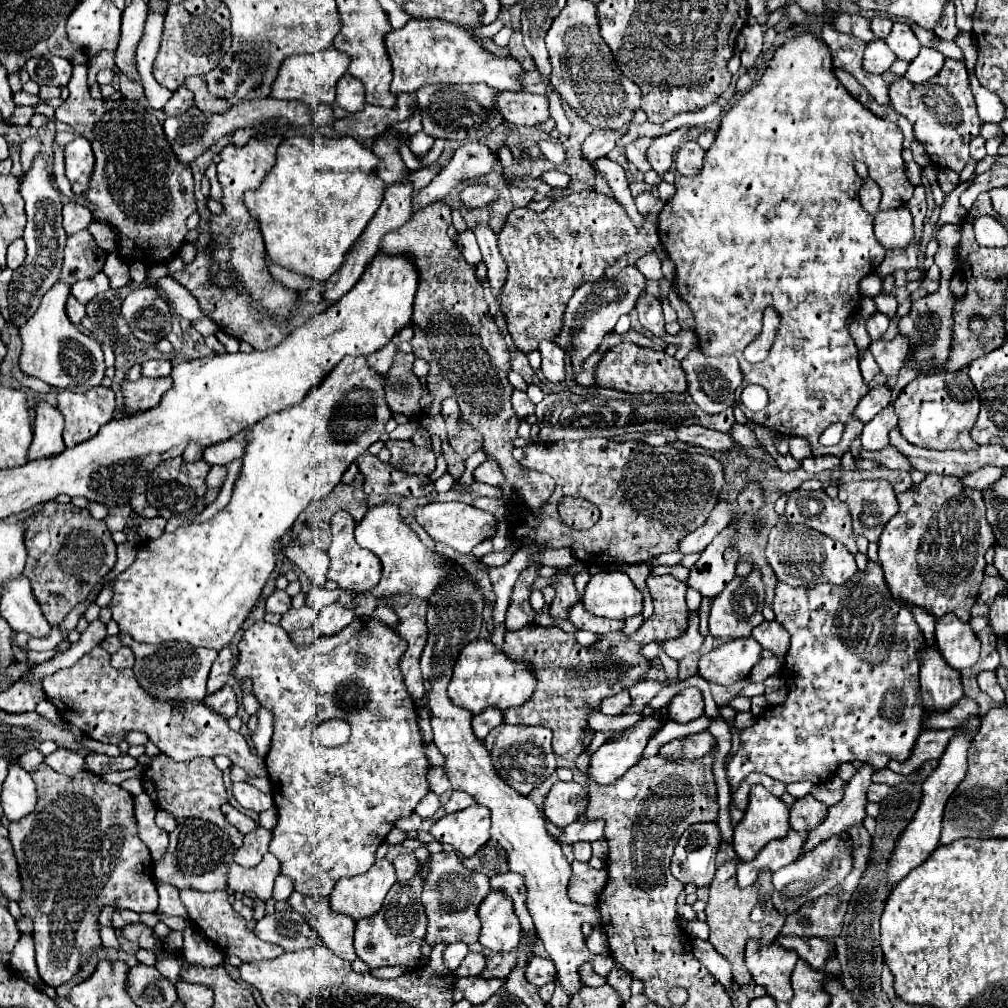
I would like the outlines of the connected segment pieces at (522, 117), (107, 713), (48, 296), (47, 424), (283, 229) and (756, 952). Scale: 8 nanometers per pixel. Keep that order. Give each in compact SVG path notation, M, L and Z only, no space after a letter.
M500 91L494 95L494 109L502 115L506 123L534 127L550 119L548 97L532 93L510 93Z
M94 647L76 665L44 677L42 689L64 721L80 727L96 741L116 745L124 739L126 731L142 731L174 761L226 755L234 765L244 767L254 777L268 775L264 759L254 755L246 739L228 727L228 719L224 715L202 701L164 701L150 695L138 683L132 669L114 669L110 665L110 655L102 647Z
M56 281L42 297L40 307L36 313L28 319L28 323L20 329L22 337L22 355L20 355L20 369L26 375L38 377L52 387L66 389L72 383L72 391L80 391L80 383L84 381L84 391L88 387L100 385L104 377L104 353L96 339L92 339L86 333L80 333L80 329L70 323L66 315L66 299L70 295L70 285L64 281Z
M48 403L36 405L36 421L34 421L34 441L28 449L28 461L56 457L66 447L62 441L64 419L56 407Z
M316 133L314 137L296 135L284 139L278 145L276 165L270 175L264 177L258 189L244 193L244 205L258 223L270 259L280 267L308 275L316 281L326 281L334 271L338 271L346 251L354 245L382 203L386 185L376 173L378 163L380 159L354 137L324 139L324 135Z
M750 939L746 943L746 965L752 973L754 983L764 985L768 995L776 1001L790 1001L790 973L794 969L798 955L792 949L786 949L778 943L758 943Z

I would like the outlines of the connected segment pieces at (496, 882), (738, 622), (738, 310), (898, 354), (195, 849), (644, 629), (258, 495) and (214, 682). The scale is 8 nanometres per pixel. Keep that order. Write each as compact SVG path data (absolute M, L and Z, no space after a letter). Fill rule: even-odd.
M504 873L504 875L496 875L490 879L491 887L500 887L504 889L504 893L514 899L514 909L516 909L516 915L520 917L520 923L522 923L522 931L528 931L532 933L534 931L534 923L532 923L532 917L526 909L526 887L524 887L524 879L518 875L518 873Z
M758 569L750 571L746 577L734 577L728 587L714 597L710 607L710 635L712 637L724 637L724 639L738 639L738 637L750 637L750 631L764 621L762 609L764 609L764 581L762 573Z
M806 31L806 33L800 33L798 37L794 39L786 39L774 53L774 57L768 61L760 81L744 95L740 95L740 99L736 101L736 105L724 113L722 121L720 121L720 129L716 133L716 141L712 143L712 147L706 151L706 157L704 157L704 167L700 171L700 175L694 175L694 177L682 177L682 175L676 175L676 195L666 203L664 211L660 213L660 221L658 221L658 235L660 235L660 241L666 245L666 251L670 255L670 259L676 263L676 291L680 293L680 297L692 307L694 315L696 315L696 335L700 339L700 351L704 351L704 355L742 355L746 345L752 343L758 335L760 335L760 329L762 329L762 311L764 307L776 307L780 311L780 317L782 317L782 323L780 323L780 329L776 333L776 339L774 339L774 345L768 353L768 359L764 359L762 363L748 363L748 361L740 361L740 369L742 369L742 385L738 387L738 401L740 401L740 391L746 387L746 385L762 385L768 395L770 395L770 401L768 401L768 407L762 409L762 411L748 411L748 419L758 423L758 425L764 425L780 435L798 435L798 437L804 437L810 447L812 447L812 453L814 455L844 455L852 443L852 439L856 435L862 433L862 427L864 423L858 421L854 417L854 409L858 407L860 399L868 393L868 383L864 381L862 373L860 373L860 367L858 367L858 349L854 345L854 339L850 337L850 331L848 331L848 325L846 325L846 319L858 309L860 305L860 289L858 289L858 283L862 277L870 275L874 271L874 267L878 267L884 259L884 253L882 253L882 247L876 245L874 241L874 231L872 231L872 215L868 215L864 209L862 209L862 203L858 199L858 191L862 187L862 177L856 173L854 169L854 163L856 161L864 161L866 167L868 167L868 177L872 181L878 183L878 187L882 189L882 201L880 201L880 209L896 209L896 207L902 207L906 205L906 201L912 197L914 193L914 185L908 181L906 177L906 165L904 165L904 159L902 159L902 131L896 123L890 123L890 121L884 121L880 117L876 117L870 109L866 109L856 97L852 97L844 87L842 83L836 79L834 75L834 65L832 65L832 53L828 49L828 45L816 37L814 33ZM832 423L844 423L844 435L840 439L838 445L832 445L832 447L824 447L818 439L822 435L822 431L832 425Z
M898 333L892 341L886 339L878 339L872 341L870 351L876 359L876 363L880 365L882 373L886 375L886 385L894 387L896 379L898 379L898 371L906 365L906 347L910 347L910 337L906 337L904 333Z
M184 819L170 833L168 855L164 857L164 863L158 863L154 867L154 875L156 879L166 881L178 889L190 887L196 891L224 891L228 887L228 865L234 861L234 855L236 847L232 845L226 831L202 819Z
M648 575L646 585L650 589L650 595L654 599L654 613L652 617L648 617L642 627L632 633L632 643L634 643L634 651L636 651L636 683L640 679L644 679L648 667L650 667L650 659L646 659L644 655L640 655L640 649L652 641L668 641L668 639L678 639L688 631L688 607L686 607L686 583L670 577L670 575Z
M348 357L344 363L338 363L302 403L272 413L252 425L242 457L242 473L236 479L230 503L210 521L180 527L146 543L138 551L136 561L118 575L110 607L120 631L148 645L180 641L220 651L230 643L242 629L276 567L276 543L294 527L298 515L312 501L326 497L336 483L340 483L350 463L384 435L384 425L392 413L388 411L382 383L384 377L376 375L366 359Z
M226 645L212 665L212 671L208 677L208 693L218 691L228 681L232 671L234 671L234 653L232 653L232 647Z

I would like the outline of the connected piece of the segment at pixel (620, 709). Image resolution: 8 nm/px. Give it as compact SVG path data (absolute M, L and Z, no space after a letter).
M620 691L618 695L612 695L612 697L604 699L602 713L606 713L606 715L618 715L618 713L624 713L630 705L632 705L630 693L628 691Z

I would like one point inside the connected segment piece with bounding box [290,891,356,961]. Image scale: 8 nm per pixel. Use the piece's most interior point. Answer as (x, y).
(336, 930)

